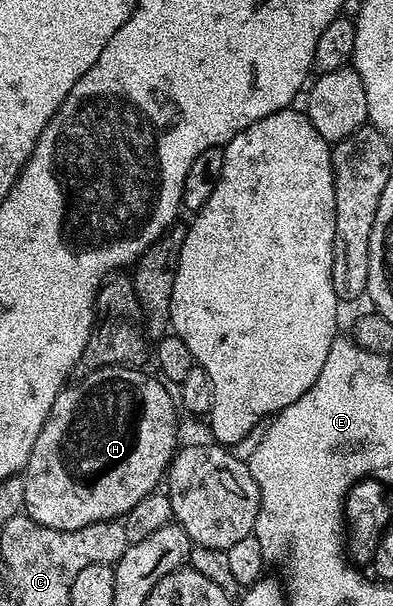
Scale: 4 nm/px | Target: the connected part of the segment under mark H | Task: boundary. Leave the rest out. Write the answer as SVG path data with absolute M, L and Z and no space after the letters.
M105 367L62 388L24 468L24 511L32 521L48 529L71 531L96 521L121 520L136 501L144 501L161 479L163 482L179 446L180 411L175 396L166 392L167 384L144 372L133 367Z

